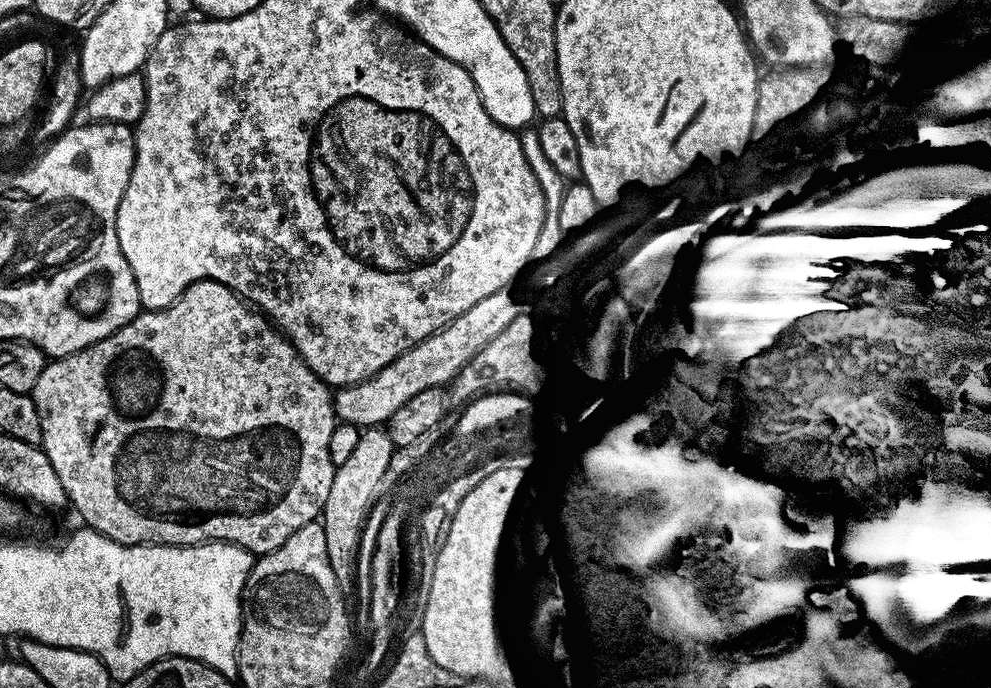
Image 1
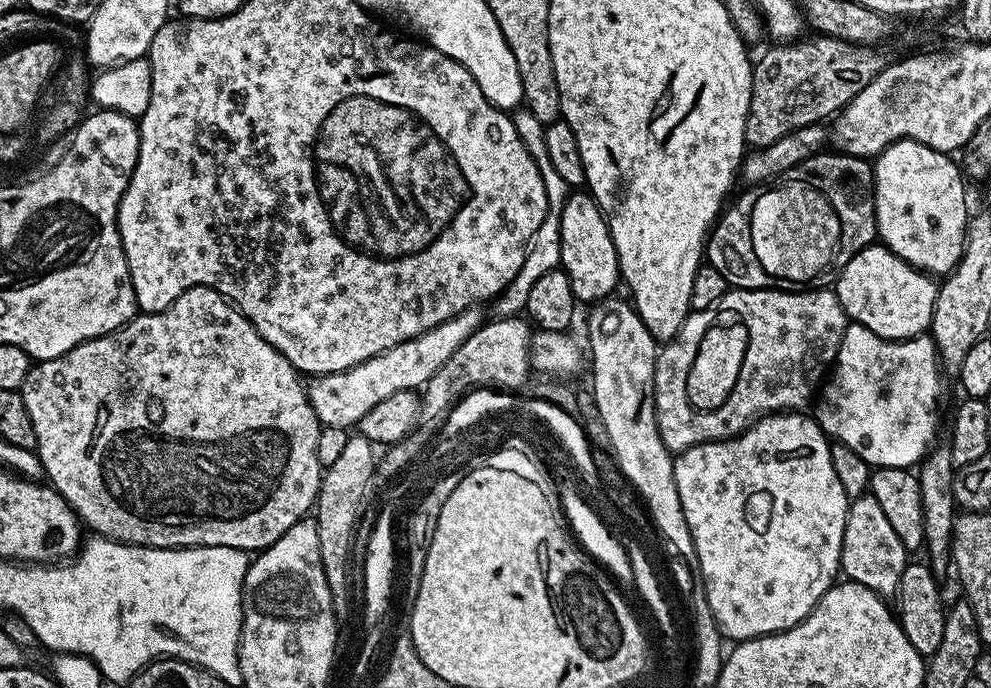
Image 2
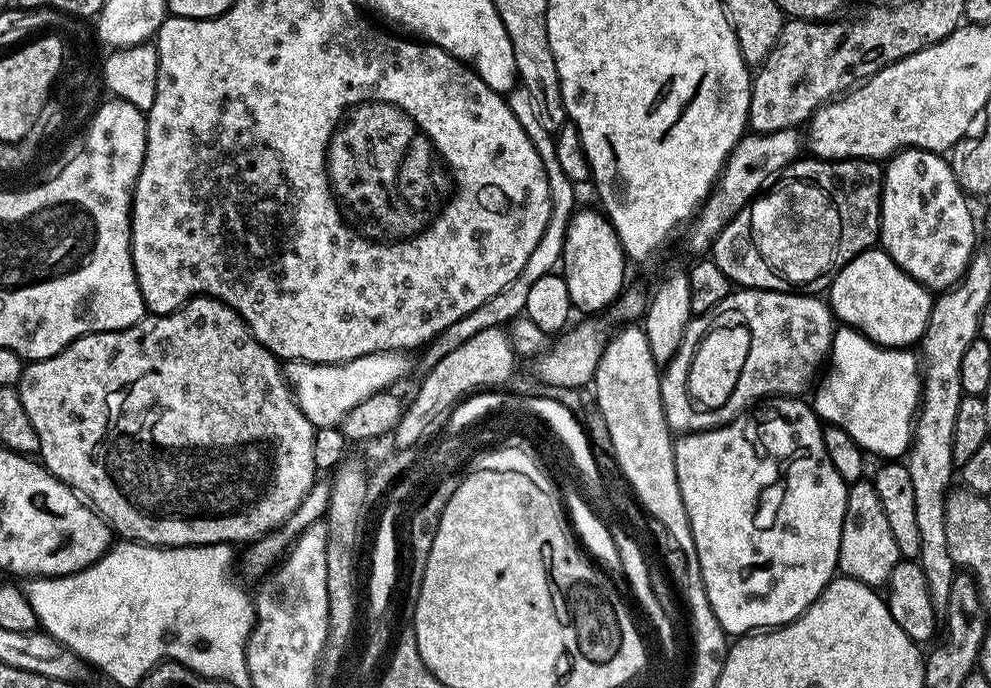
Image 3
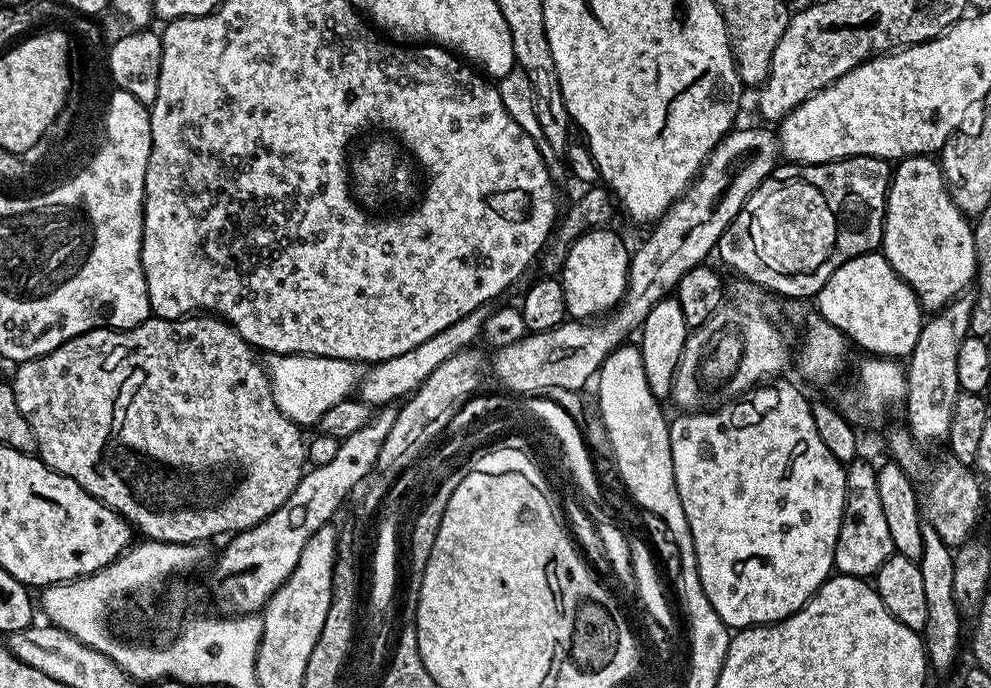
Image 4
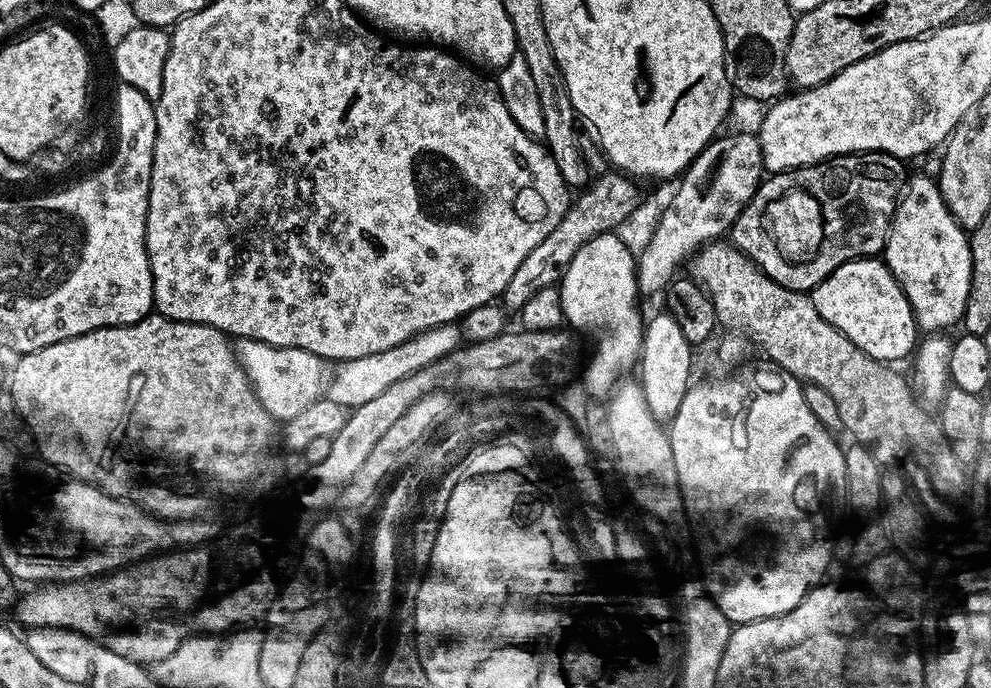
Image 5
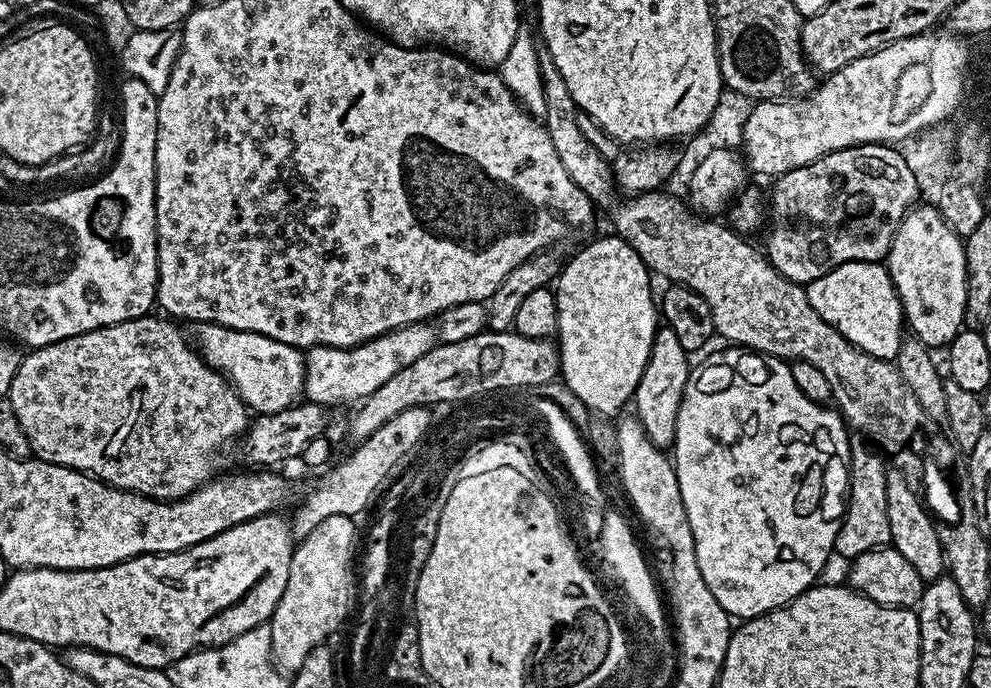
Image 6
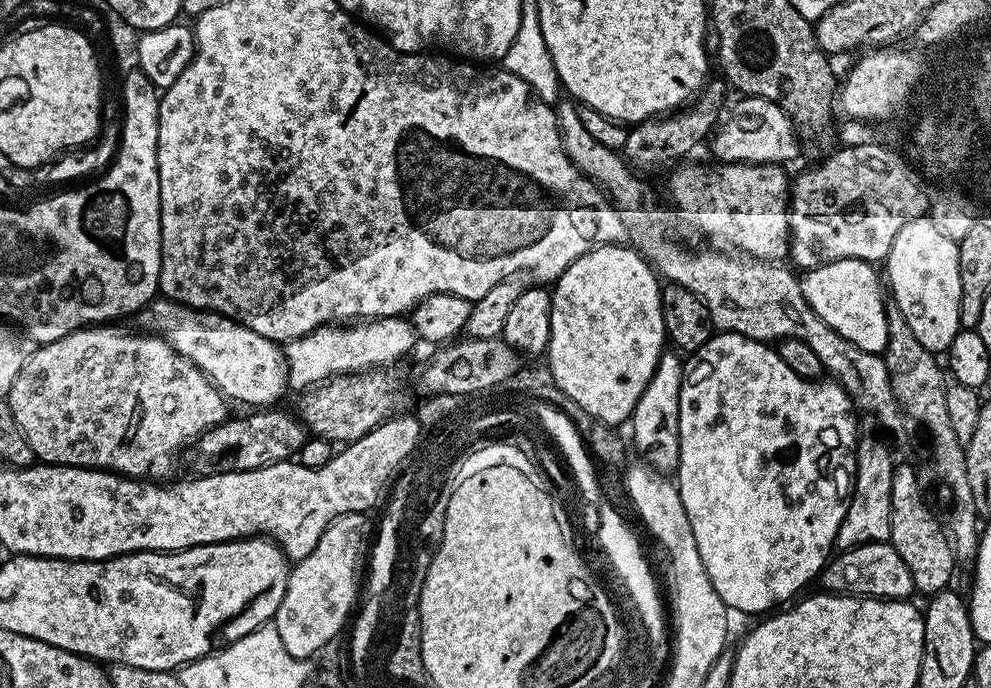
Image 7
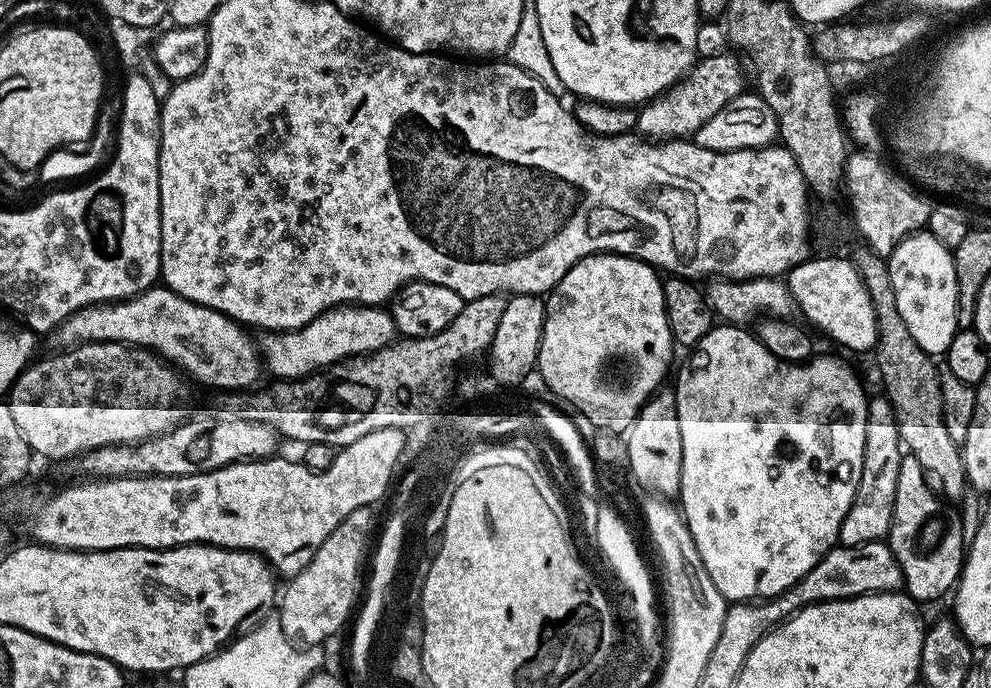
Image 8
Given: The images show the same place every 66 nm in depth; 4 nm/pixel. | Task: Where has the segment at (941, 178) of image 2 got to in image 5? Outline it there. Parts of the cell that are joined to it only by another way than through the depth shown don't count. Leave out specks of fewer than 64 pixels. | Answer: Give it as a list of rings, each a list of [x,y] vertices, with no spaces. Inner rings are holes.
[[[928,176],[907,177],[906,187],[892,215],[892,228],[888,232],[888,241],[884,243],[882,259],[906,294],[916,319],[916,327],[921,333],[940,334],[948,330],[944,328],[951,324],[959,325],[963,321],[972,281],[970,236],[950,214],[940,193],[940,185],[933,177],[932,180]]]

